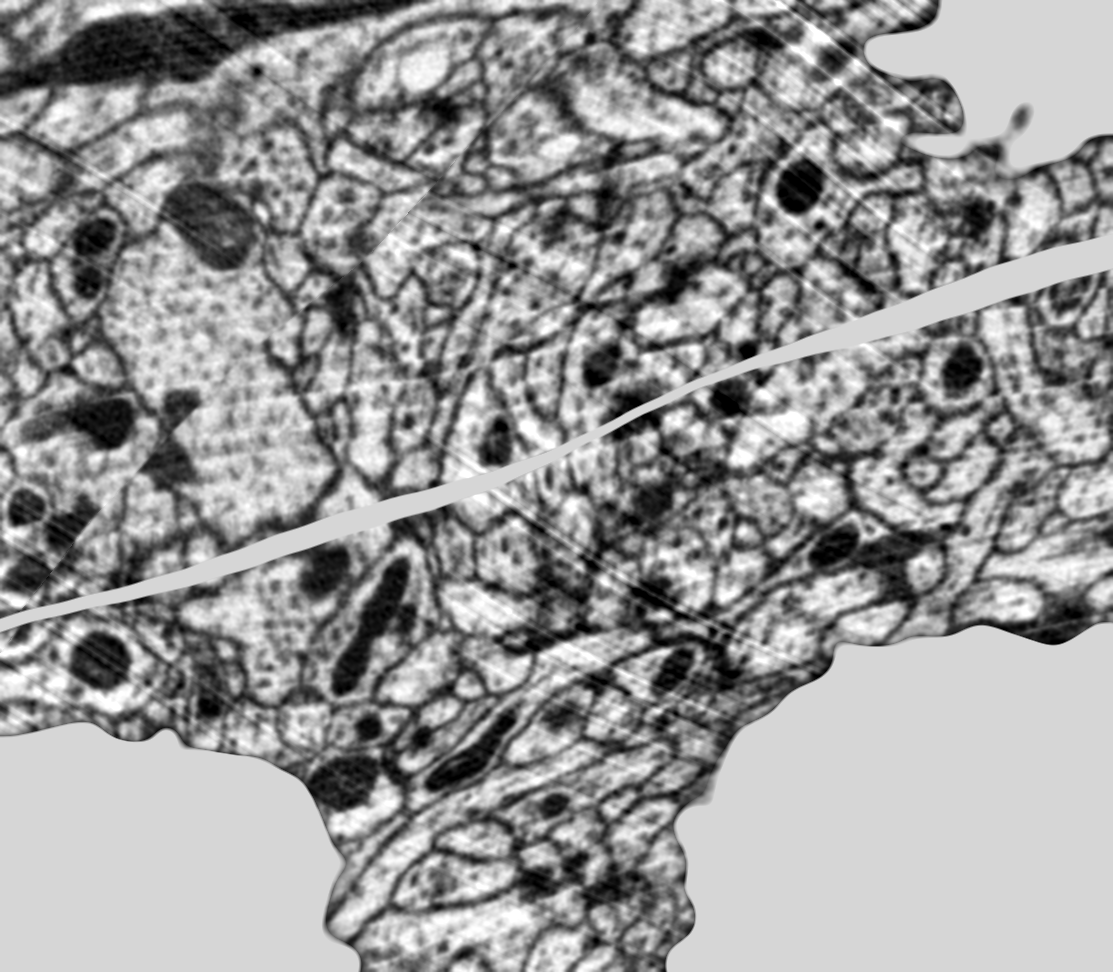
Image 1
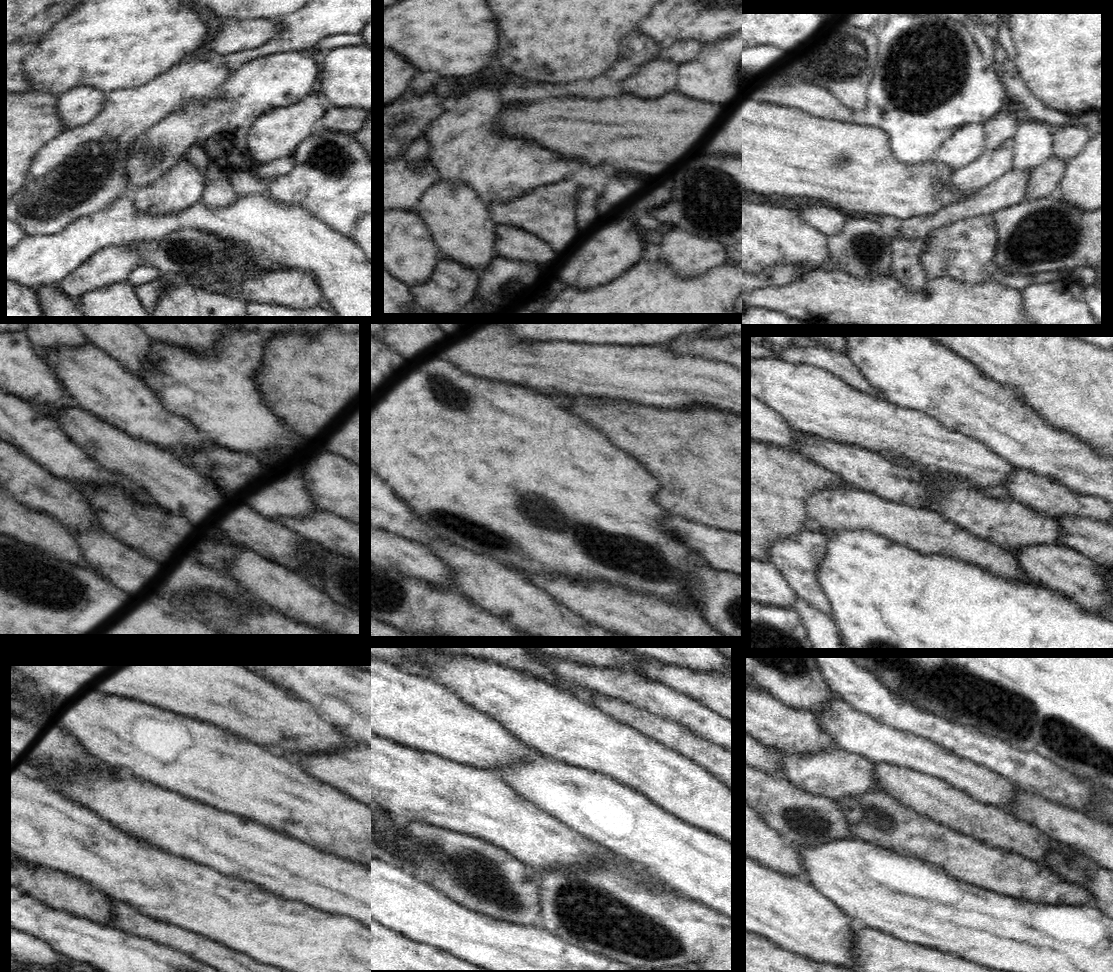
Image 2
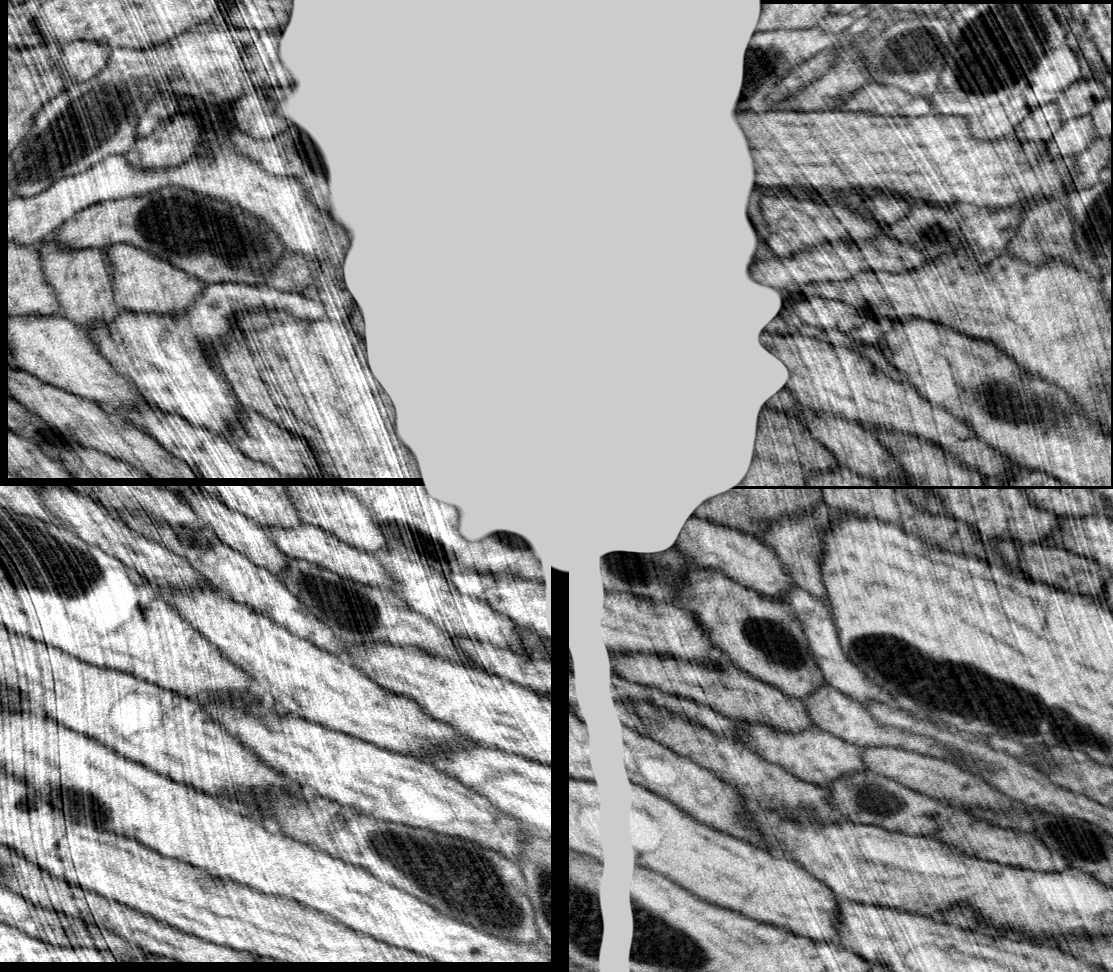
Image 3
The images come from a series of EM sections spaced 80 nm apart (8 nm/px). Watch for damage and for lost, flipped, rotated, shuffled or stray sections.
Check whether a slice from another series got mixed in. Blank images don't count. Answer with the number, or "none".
1

